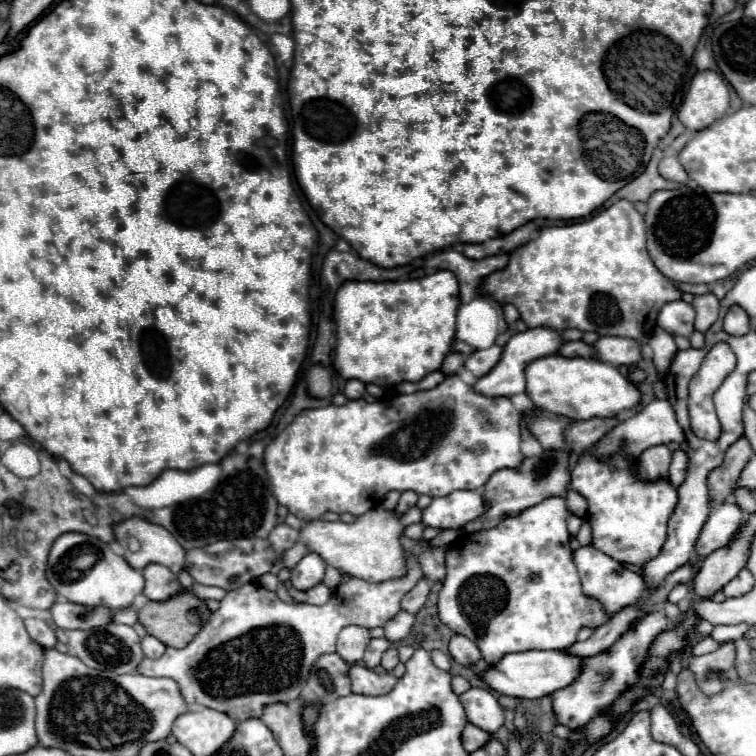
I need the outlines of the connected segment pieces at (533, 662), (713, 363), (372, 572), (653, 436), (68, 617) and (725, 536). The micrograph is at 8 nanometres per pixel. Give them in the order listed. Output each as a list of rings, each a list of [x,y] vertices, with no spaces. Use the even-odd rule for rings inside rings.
[[[528,650],[518,654],[506,654],[496,664],[488,666],[486,672],[476,674],[488,684],[488,688],[496,690],[498,694],[512,698],[542,698],[568,686],[576,678],[576,674],[580,674],[580,662],[582,658],[558,650]]]
[[[718,342],[708,350],[700,370],[694,374],[690,382],[688,410],[692,432],[698,438],[706,440],[718,438],[720,426],[712,396],[724,382],[724,362],[732,362],[732,348],[728,346],[728,342]]]
[[[382,506],[368,510],[356,518],[354,524],[346,522],[326,522],[326,520],[310,520],[300,528],[300,540],[306,548],[318,554],[326,564],[334,566],[338,572],[348,574],[352,578],[360,578],[366,582],[384,582],[388,578],[398,578],[404,574],[404,548],[400,546],[400,534],[408,524],[420,522],[422,510],[412,506],[406,514],[394,516],[390,510]]]
[[[654,398],[648,406],[642,408],[642,412],[634,414],[632,418],[620,422],[610,434],[606,434],[598,444],[596,444],[596,456],[598,458],[606,458],[614,452],[620,450],[620,446],[624,446],[624,454],[632,460],[636,460],[646,448],[650,446],[658,446],[658,444],[668,444],[668,442],[678,442],[682,444],[684,442],[684,432],[680,426],[676,426],[676,416],[674,416],[674,410],[670,406],[668,400],[660,400],[660,398]]]
[[[56,602],[50,608],[52,622],[64,630],[92,630],[112,622],[114,610],[108,606],[82,606],[74,602]]]
[[[736,504],[714,506],[694,544],[696,556],[704,560],[720,546],[728,546],[734,532],[740,528],[740,522],[744,522],[744,512]]]

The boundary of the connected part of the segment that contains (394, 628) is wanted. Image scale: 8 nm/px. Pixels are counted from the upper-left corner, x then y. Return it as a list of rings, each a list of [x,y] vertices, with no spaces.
[[[400,610],[392,620],[386,622],[386,626],[384,626],[386,634],[384,634],[384,636],[386,636],[390,642],[398,642],[398,640],[402,640],[402,638],[408,636],[412,624],[414,624],[414,616],[408,614],[408,612],[404,612],[404,610]]]

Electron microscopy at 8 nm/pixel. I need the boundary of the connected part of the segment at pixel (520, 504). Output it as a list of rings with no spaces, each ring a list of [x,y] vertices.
[[[544,450],[540,456],[534,458],[526,458],[522,462],[522,466],[518,470],[498,470],[494,472],[488,482],[484,484],[484,492],[482,492],[482,500],[486,506],[486,512],[468,522],[464,526],[464,532],[478,532],[478,530],[488,530],[496,524],[500,524],[500,520],[504,516],[516,516],[522,510],[526,510],[528,506],[534,506],[538,502],[542,502],[544,498],[550,496],[566,496],[566,488],[568,488],[568,460],[570,460],[570,452],[562,452],[562,450]]]

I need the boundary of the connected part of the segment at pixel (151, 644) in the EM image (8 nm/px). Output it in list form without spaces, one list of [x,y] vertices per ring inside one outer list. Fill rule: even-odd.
[[[146,634],[142,638],[142,650],[144,650],[144,656],[148,656],[148,658],[160,658],[160,654],[164,654],[164,648],[166,646],[150,634]]]

